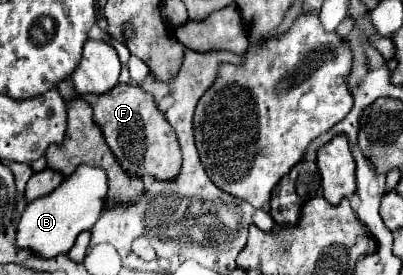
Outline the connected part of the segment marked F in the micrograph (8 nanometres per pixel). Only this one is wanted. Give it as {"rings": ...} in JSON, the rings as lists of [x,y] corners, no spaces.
{"rings":[[[115,85],[115,89],[103,95],[83,95],[93,107],[93,121],[101,127],[107,145],[111,147],[117,163],[131,173],[131,177],[153,177],[157,181],[173,181],[181,169],[181,147],[173,127],[165,121],[165,115],[157,109],[153,95],[141,87]]]}

